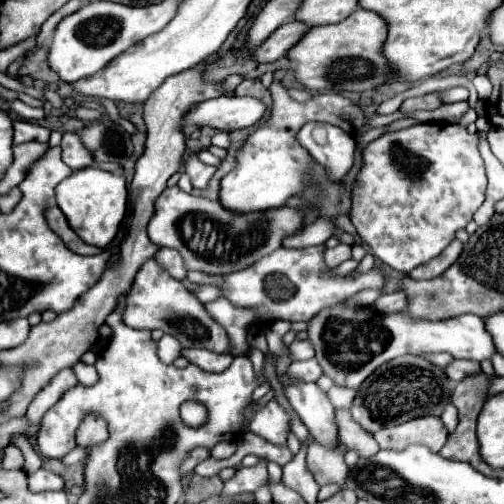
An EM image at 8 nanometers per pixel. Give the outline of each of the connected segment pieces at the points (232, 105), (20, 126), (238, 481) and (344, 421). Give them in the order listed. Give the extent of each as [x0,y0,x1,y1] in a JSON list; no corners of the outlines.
[[181,97,267,131],[15,121,49,143],[223,459,267,495],[335,411,379,459]]

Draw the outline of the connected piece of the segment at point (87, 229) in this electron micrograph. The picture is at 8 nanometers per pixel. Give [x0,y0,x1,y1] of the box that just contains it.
[55,167,127,249]

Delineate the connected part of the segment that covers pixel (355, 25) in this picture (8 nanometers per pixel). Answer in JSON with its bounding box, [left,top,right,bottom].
[287,9,391,91]

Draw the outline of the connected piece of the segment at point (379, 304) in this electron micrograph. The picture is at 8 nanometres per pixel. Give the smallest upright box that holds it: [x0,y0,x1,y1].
[373,291,407,311]

